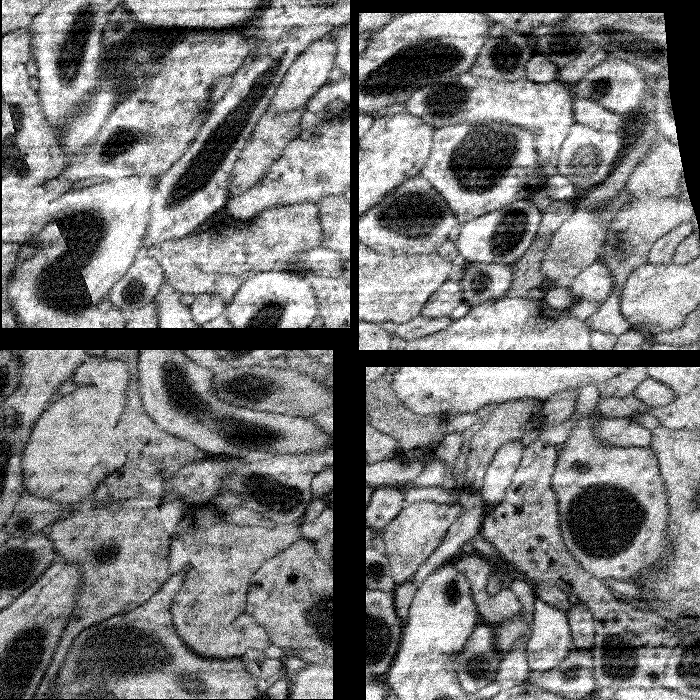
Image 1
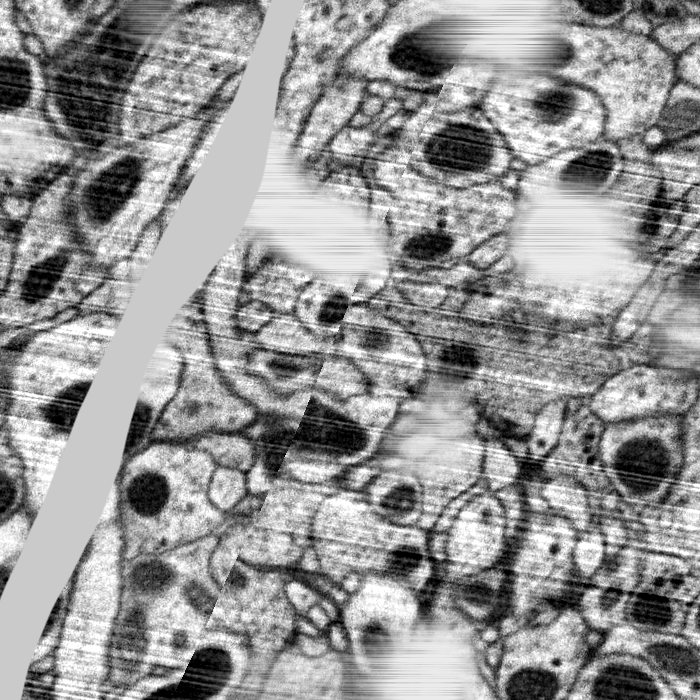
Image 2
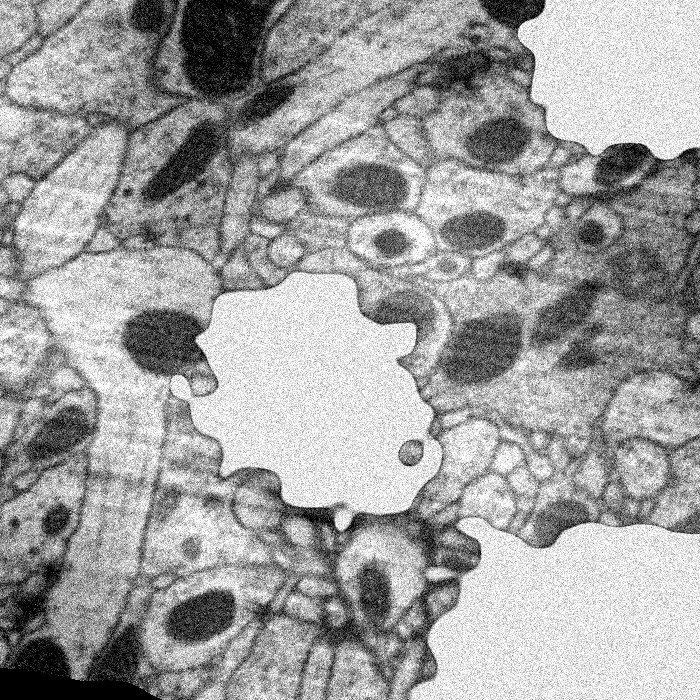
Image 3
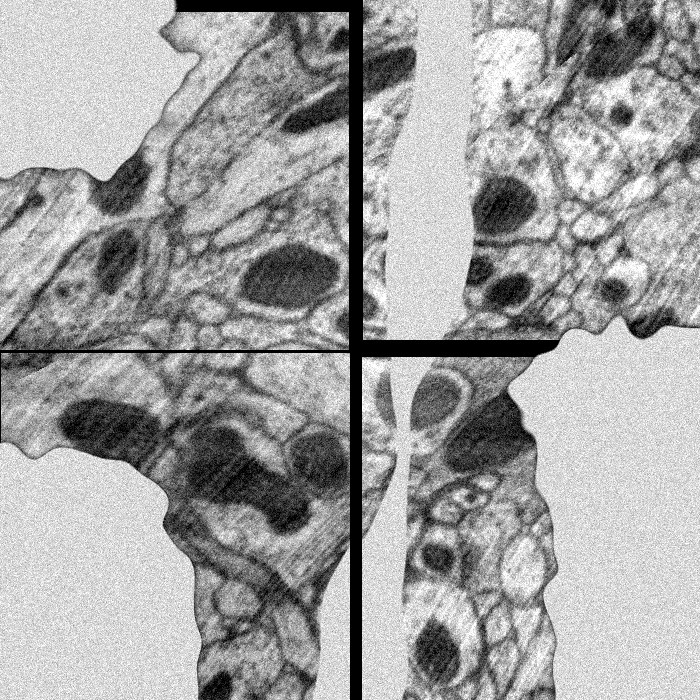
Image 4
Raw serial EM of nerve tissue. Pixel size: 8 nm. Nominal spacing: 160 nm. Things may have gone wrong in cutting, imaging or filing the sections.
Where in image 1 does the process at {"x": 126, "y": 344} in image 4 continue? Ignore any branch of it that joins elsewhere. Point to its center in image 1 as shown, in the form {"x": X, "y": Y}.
{"x": 105, "y": 318}

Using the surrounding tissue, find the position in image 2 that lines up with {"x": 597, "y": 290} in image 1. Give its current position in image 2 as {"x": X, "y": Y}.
{"x": 664, "y": 244}

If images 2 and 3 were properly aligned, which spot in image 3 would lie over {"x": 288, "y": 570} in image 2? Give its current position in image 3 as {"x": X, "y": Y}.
{"x": 289, "y": 535}

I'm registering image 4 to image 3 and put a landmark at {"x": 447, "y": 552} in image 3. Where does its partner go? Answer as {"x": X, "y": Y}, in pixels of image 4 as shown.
{"x": 494, "y": 632}

